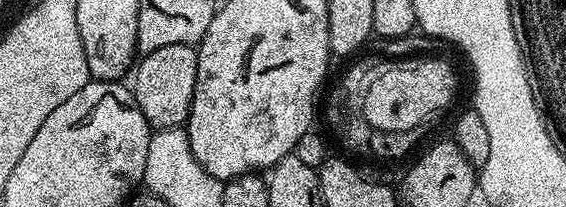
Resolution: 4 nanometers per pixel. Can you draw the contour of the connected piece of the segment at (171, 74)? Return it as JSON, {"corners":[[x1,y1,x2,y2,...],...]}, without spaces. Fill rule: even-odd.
{"corners":[[167,44,164,48,156,48,156,52,141,55,132,74,132,89,136,104,140,112,144,112,144,120,151,128,167,130,173,126,182,126,189,118,197,67,198,51,194,46]]}

